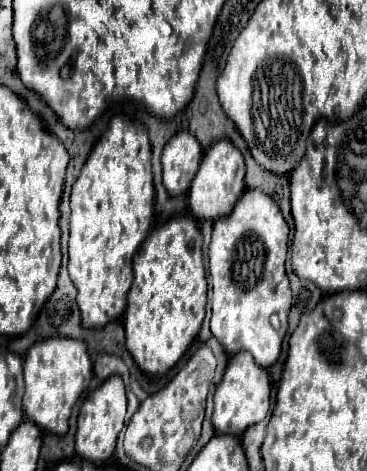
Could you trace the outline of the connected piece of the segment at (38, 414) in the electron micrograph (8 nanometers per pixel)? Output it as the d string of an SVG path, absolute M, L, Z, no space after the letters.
M67 337L39 341L27 351L23 373L25 373L25 395L23 395L25 417L33 419L37 427L63 437L69 429L71 409L77 403L79 395L89 387L93 377L93 363L89 359L87 345L83 341Z

